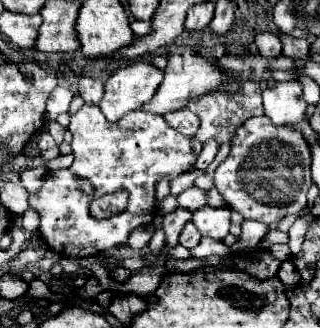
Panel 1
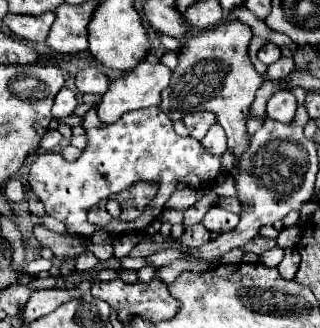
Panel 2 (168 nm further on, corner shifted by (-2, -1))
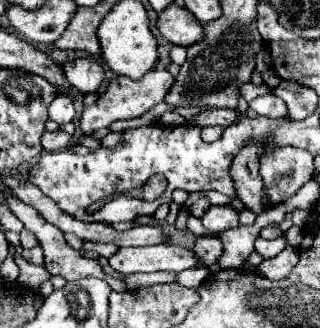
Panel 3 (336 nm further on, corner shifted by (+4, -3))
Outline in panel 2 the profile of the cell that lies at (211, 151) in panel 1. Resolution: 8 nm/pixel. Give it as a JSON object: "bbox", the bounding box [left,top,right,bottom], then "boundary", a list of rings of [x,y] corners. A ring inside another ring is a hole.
{"bbox":[201,123,227,155],"boundary":[[[215,123],[201,141],[203,141],[203,145],[207,145],[209,153],[223,155],[227,151],[227,137],[225,137],[225,131],[219,123]]]}

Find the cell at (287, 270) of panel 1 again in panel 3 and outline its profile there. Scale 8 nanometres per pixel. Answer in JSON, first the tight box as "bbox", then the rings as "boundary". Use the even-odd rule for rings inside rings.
{"bbox":[259,245,299,279],"boundary":[[[287,245],[277,257],[273,259],[263,259],[263,263],[259,265],[259,273],[265,275],[267,279],[285,279],[293,267],[299,263],[299,249]]]}

